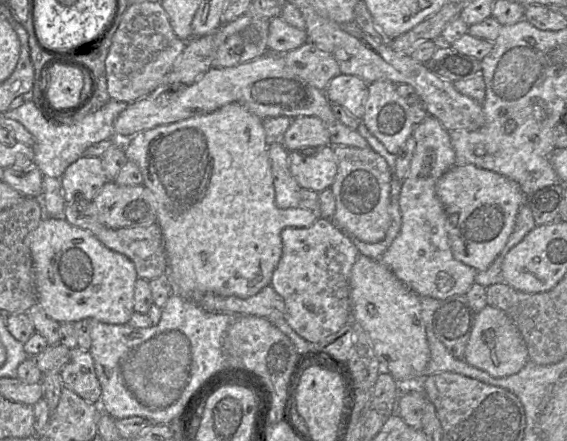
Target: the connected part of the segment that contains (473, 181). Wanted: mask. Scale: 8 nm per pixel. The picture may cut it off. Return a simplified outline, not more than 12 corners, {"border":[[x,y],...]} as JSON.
{"border":[[455,164],[438,180],[454,258],[487,270],[506,245],[520,186]]}

